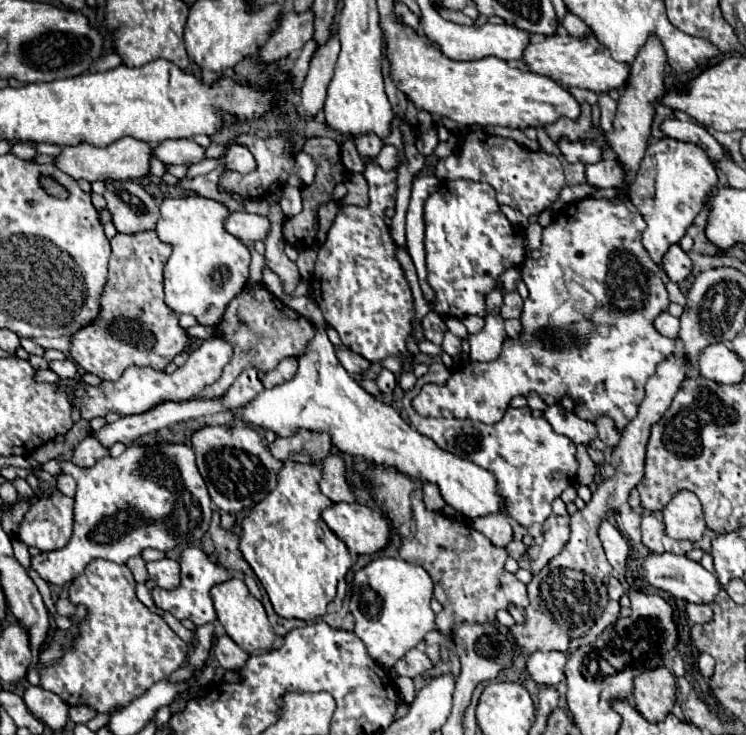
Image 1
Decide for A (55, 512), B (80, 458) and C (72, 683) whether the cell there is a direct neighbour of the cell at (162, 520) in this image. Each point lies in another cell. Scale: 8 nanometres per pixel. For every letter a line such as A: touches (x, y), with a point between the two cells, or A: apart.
A: touches (71, 532)
B: touches (87, 466)
C: touches (90, 562)

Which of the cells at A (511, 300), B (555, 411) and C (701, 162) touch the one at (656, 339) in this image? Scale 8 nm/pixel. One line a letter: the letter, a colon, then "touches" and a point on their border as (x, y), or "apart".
A: touches (522, 309)
B: touches (582, 417)
C: touches (643, 232)

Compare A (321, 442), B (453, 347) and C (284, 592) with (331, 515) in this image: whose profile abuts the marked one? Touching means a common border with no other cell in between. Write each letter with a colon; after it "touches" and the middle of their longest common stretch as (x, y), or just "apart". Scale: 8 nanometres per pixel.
A: apart
B: apart
C: touches (334, 531)

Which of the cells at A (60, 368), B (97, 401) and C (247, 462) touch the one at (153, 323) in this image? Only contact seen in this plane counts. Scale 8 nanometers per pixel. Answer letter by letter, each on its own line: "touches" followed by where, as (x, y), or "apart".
A: touches (76, 364)
B: touches (133, 366)
C: apart

